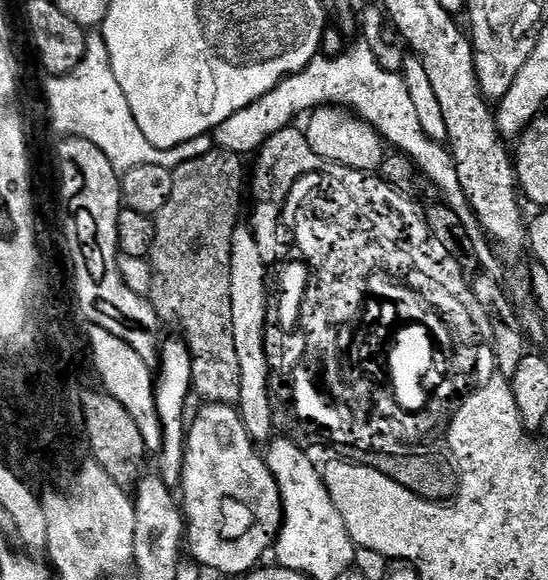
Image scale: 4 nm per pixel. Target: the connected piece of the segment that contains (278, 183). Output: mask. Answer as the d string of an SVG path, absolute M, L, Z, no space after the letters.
M291 126L289 128L285 128L284 130L280 130L276 134L272 134L272 138L268 138L268 142L266 143L263 148L258 149L256 153L256 159L258 161L254 164L254 172L252 168L252 175L249 177L248 180L248 192L252 194L252 200L254 202L252 206L252 214L250 216L250 220L248 220L248 226L253 230L254 237L257 240L257 246L259 247L260 251L260 258L263 258L266 265L270 266L270 252L274 252L274 228L277 228L277 218L279 217L279 211L282 210L282 205L285 201L285 197L287 197L288 192L292 190L292 186L298 181L313 175L314 171L317 168L322 168L322 164L326 161L324 158L320 158L320 154L316 154L316 150L312 150L312 146L308 146L308 138L306 137L305 131L301 127L298 126Z

